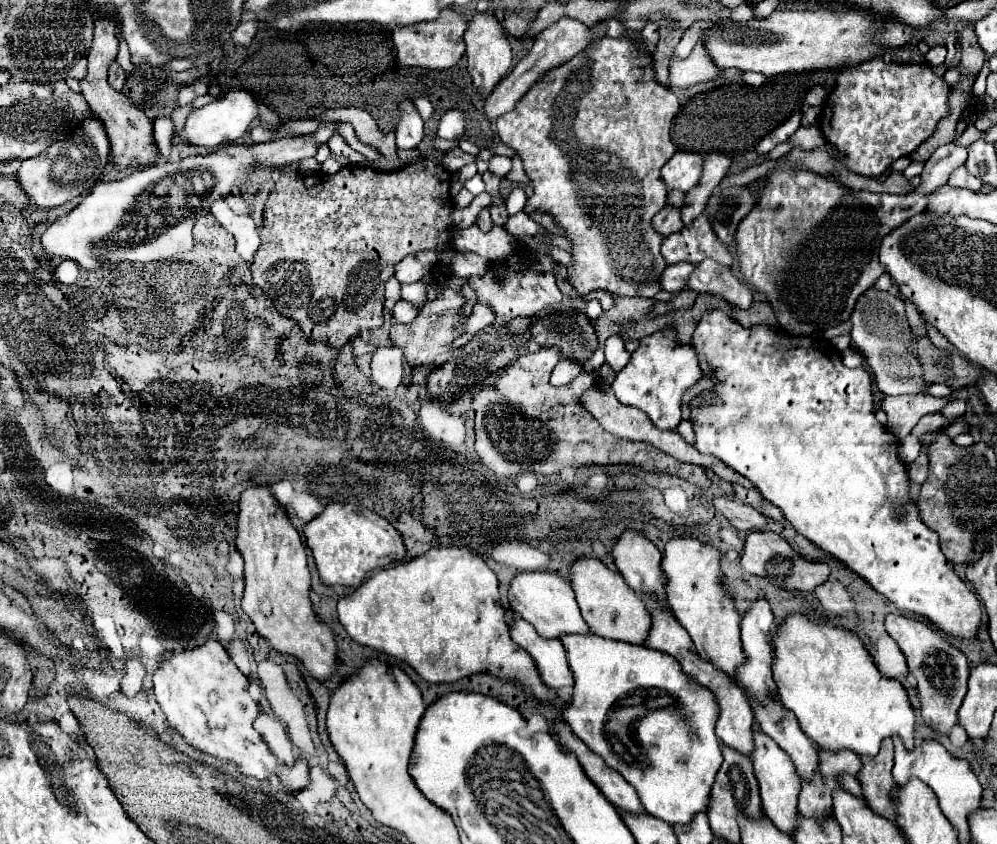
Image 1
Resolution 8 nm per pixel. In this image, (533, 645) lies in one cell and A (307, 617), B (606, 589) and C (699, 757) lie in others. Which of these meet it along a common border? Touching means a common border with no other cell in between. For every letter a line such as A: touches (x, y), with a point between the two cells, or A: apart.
A: apart
B: apart
C: touches (568, 663)

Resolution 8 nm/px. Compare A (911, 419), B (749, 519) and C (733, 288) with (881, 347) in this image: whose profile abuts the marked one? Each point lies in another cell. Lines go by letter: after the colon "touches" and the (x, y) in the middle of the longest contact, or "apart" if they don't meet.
A: touches (903, 394)
B: apart
C: apart

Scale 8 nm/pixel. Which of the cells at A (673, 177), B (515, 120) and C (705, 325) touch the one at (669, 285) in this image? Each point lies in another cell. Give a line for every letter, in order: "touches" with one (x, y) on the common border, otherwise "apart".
A: apart
B: touches (661, 278)
C: apart

